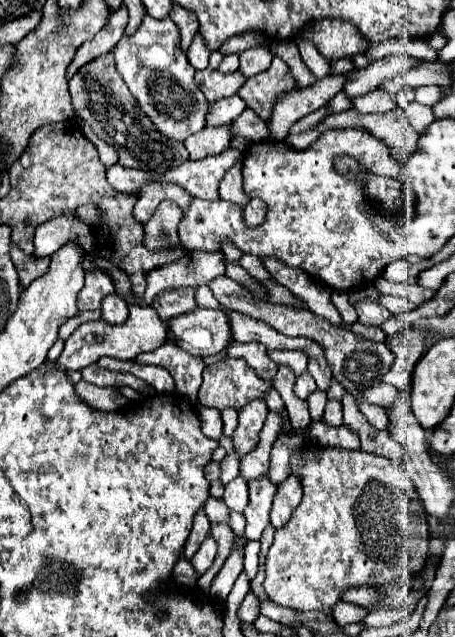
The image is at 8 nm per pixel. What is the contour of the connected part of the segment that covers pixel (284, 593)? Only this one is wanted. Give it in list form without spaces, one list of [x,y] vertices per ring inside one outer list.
[[[319,448],[323,454],[317,462],[303,462],[301,456],[303,456],[303,450],[299,450],[297,454],[291,456],[291,472],[293,474],[299,474],[301,478],[301,484],[303,484],[303,500],[301,504],[297,506],[297,510],[293,512],[291,520],[279,528],[275,532],[275,542],[273,546],[269,548],[267,552],[267,576],[265,576],[265,582],[263,582],[263,588],[265,592],[269,594],[269,598],[279,604],[279,606],[285,606],[285,608],[293,608],[293,610],[299,610],[299,612],[311,612],[311,610],[317,610],[317,612],[327,612],[331,614],[333,612],[333,606],[341,600],[341,594],[347,590],[347,588],[359,588],[359,586],[385,586],[389,582],[395,582],[397,578],[403,576],[403,554],[401,554],[401,546],[403,542],[411,542],[411,530],[413,530],[413,524],[411,522],[427,522],[427,514],[421,506],[421,500],[417,498],[415,494],[415,486],[411,484],[411,480],[407,476],[399,476],[399,484],[395,482],[395,466],[393,462],[389,462],[387,458],[381,458],[381,456],[375,456],[375,454],[367,454],[363,450],[337,450],[337,448]]]

